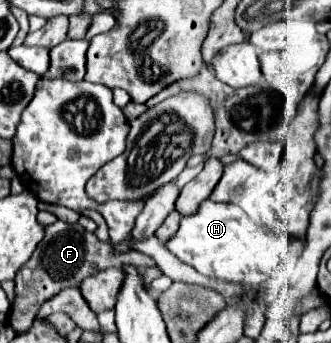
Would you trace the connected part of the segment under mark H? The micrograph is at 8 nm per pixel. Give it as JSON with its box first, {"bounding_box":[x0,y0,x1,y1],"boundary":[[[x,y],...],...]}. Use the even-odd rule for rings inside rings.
{"bounding_box":[166,200,306,284],"boundary":[[[204,200],[200,210],[192,216],[184,216],[180,220],[180,228],[174,238],[166,244],[166,248],[180,258],[184,264],[196,268],[204,276],[222,278],[226,282],[244,282],[244,284],[260,284],[270,276],[272,258],[280,254],[280,248],[288,252],[302,252],[306,246],[304,236],[290,236],[272,232],[268,228],[260,228],[250,222],[248,214],[234,204],[218,204],[212,200]]]}

